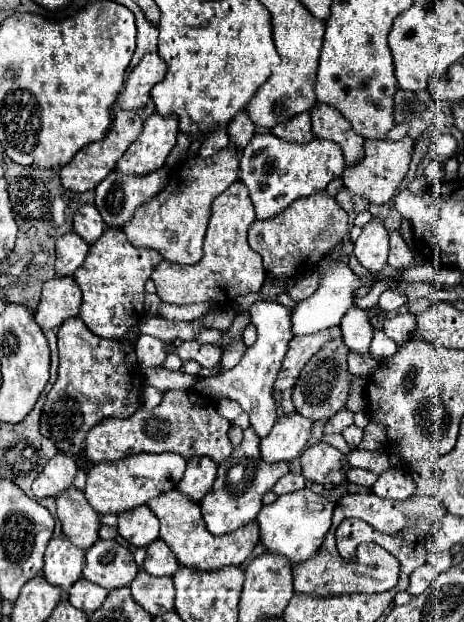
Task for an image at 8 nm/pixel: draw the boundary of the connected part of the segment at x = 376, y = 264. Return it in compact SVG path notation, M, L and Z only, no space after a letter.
M374 217L362 227L362 235L354 243L354 255L372 273L380 271L386 265L388 257L388 231L384 221Z

